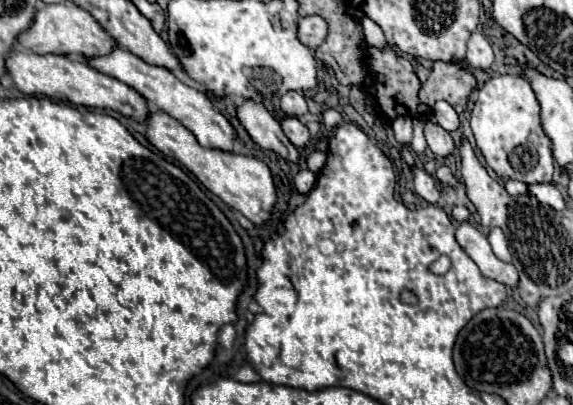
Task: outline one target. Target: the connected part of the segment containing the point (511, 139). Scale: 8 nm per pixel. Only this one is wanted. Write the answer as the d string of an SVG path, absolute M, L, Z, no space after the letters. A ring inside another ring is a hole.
M497 76L489 78L489 82L481 84L477 90L477 100L471 110L471 128L477 140L477 146L485 158L485 162L495 170L501 178L521 180L525 184L535 182L551 182L553 180L553 154L549 146L549 138L545 138L545 130L541 130L541 108L537 106L537 96L527 80L519 76Z

